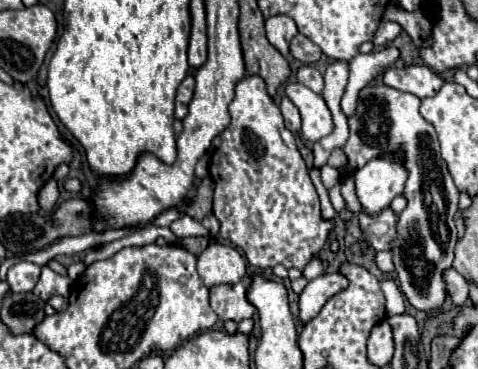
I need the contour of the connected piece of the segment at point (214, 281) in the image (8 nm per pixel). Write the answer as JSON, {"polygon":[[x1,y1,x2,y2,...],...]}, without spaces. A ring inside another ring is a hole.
{"polygon":[[218,242,198,256,198,274,208,288,236,284,246,276,246,262,236,248]]}

